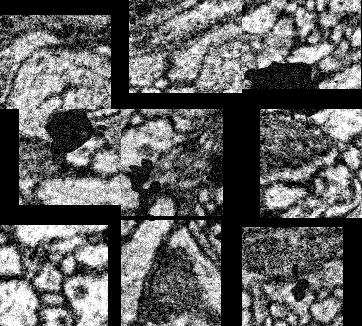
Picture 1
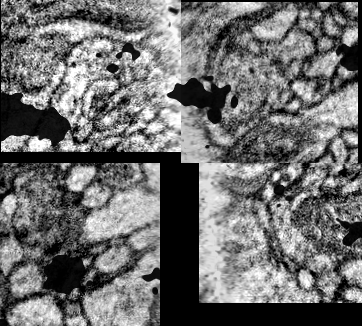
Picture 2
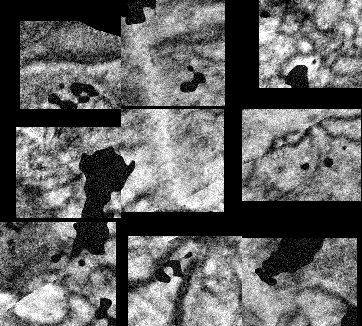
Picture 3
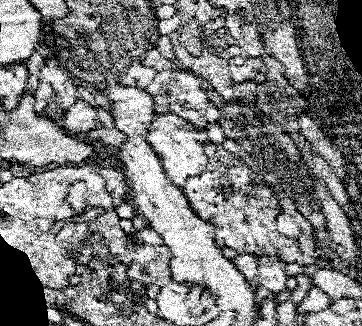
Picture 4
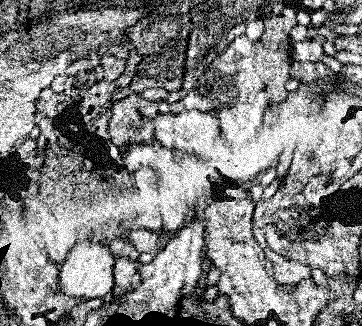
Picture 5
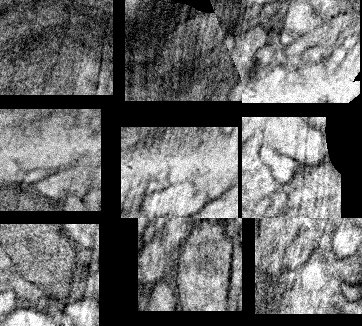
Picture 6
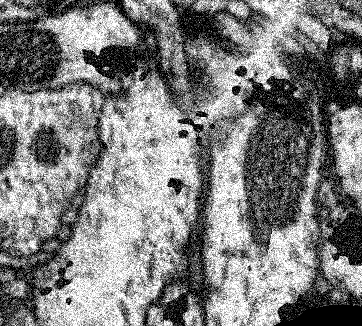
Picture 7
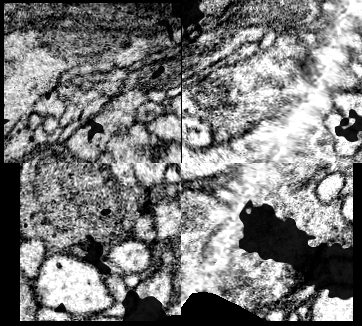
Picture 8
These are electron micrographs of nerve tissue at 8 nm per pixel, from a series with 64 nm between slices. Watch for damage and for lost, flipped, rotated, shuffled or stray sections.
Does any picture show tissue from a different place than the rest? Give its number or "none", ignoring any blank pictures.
7

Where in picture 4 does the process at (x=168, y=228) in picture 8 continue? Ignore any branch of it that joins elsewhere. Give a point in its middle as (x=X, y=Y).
(x=78, y=118)

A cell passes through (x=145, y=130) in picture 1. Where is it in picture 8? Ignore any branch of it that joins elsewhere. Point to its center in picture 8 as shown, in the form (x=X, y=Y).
(x=193, y=131)

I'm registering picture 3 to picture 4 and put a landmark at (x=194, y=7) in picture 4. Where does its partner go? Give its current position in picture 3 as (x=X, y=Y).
(x=23, y=148)

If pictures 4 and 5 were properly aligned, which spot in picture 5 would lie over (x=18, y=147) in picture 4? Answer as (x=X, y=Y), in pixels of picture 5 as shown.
(x=172, y=279)

